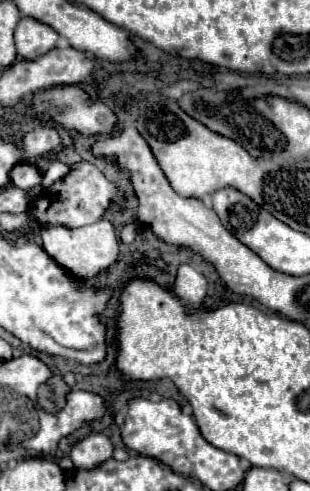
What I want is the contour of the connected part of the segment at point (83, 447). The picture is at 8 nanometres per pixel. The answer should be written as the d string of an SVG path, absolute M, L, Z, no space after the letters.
M93 433L89 437L85 437L83 441L79 441L73 449L71 449L71 459L75 463L75 469L81 471L91 471L101 467L107 459L113 457L113 443L107 435L103 433Z

